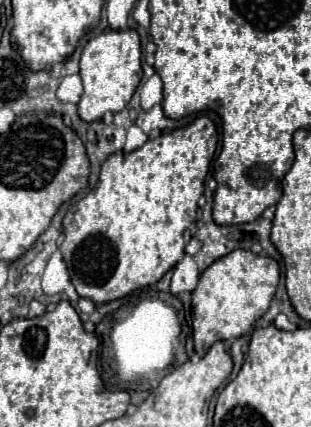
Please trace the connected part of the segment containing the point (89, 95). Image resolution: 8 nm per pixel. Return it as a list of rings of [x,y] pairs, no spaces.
[[[104,30],[86,42],[80,58],[80,76],[84,82],[84,94],[78,102],[78,114],[86,122],[100,120],[106,112],[120,112],[128,106],[142,78],[142,50],[136,30]]]

